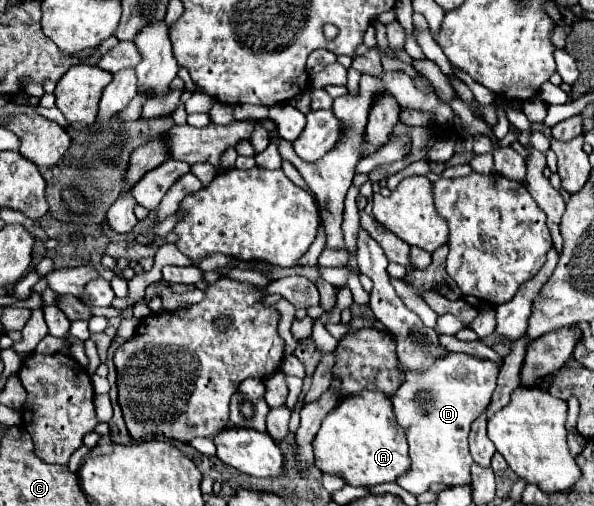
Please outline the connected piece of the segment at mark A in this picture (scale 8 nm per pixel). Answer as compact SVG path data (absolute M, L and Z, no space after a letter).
M378 391L342 397L320 425L314 439L314 455L322 473L338 475L352 487L396 481L410 469L406 433L394 419L390 399Z

